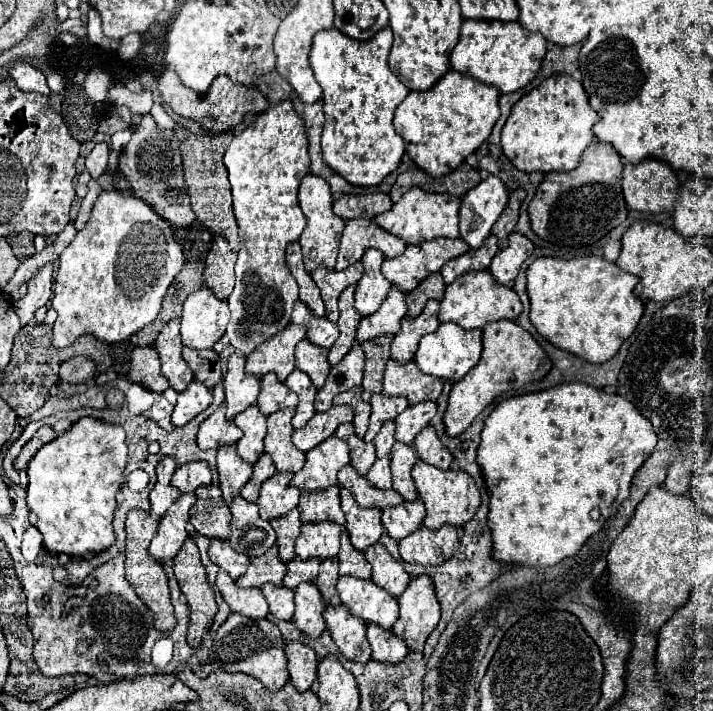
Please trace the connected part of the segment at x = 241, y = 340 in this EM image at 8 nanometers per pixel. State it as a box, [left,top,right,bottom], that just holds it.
[225,99,309,355]

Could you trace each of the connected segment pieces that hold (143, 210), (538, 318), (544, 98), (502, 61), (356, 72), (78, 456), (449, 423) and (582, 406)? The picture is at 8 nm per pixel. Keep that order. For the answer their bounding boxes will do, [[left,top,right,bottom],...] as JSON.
[[51,189,183,349],[527,255,643,363],[501,75,599,173],[451,19,547,93],[309,27,409,187],[27,417,127,557],[445,319,553,437],[477,383,657,567]]

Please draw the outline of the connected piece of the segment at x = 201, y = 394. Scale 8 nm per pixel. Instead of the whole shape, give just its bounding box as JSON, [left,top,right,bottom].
[173,381,213,427]

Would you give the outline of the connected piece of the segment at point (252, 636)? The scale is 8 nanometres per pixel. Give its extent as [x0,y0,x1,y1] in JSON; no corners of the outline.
[211,613,289,691]

